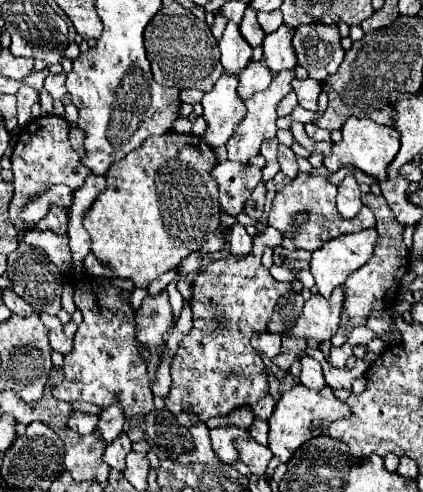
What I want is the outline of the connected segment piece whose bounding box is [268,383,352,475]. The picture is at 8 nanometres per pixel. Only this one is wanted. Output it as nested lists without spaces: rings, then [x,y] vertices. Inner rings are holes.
[[[296,383],[292,389],[284,391],[280,401],[276,403],[272,417],[268,419],[268,423],[270,423],[270,445],[268,447],[274,453],[274,457],[268,465],[268,475],[272,475],[280,463],[286,463],[302,443],[324,433],[332,421],[350,417],[350,413],[352,413],[350,405],[346,401],[340,401],[328,385],[320,391],[314,391],[314,389],[308,389],[300,383]]]

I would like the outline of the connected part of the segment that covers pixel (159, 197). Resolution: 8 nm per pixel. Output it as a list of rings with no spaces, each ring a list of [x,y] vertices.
[[[174,131],[146,139],[142,147],[134,149],[122,161],[114,163],[106,173],[106,191],[98,195],[84,217],[84,229],[90,233],[92,253],[96,259],[108,271],[112,271],[114,277],[130,279],[134,287],[146,289],[150,281],[174,269],[186,255],[200,251],[208,237],[214,235],[216,225],[220,225],[218,187],[210,177],[210,169],[214,165],[216,155],[202,137],[180,135]]]

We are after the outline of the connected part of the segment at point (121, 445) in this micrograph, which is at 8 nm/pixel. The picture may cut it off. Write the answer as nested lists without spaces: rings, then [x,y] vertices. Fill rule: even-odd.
[[[120,433],[112,443],[106,445],[106,451],[104,451],[104,463],[108,463],[112,469],[118,469],[118,471],[124,471],[124,459],[126,455],[132,451],[132,443],[128,439],[126,433]]]

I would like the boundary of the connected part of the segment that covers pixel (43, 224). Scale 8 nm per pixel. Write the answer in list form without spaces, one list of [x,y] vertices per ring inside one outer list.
[[[54,207],[36,227],[36,231],[52,231],[64,235],[68,231],[68,211],[62,207]]]

